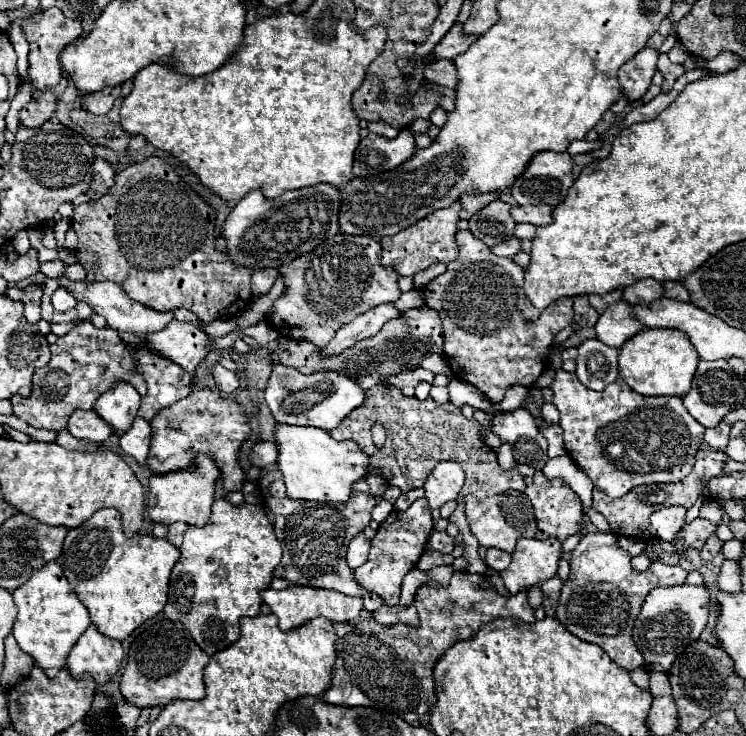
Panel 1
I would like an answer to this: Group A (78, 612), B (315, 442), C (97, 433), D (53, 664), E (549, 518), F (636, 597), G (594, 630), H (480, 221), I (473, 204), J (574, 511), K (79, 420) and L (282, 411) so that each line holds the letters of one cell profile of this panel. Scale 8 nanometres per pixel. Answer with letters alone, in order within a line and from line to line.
A D
B
C K
E J
F G
H
I
L

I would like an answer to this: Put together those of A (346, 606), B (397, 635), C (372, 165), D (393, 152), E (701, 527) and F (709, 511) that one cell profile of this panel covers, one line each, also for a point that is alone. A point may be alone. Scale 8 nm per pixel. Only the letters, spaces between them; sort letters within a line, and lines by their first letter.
A
B
C D
E
F

